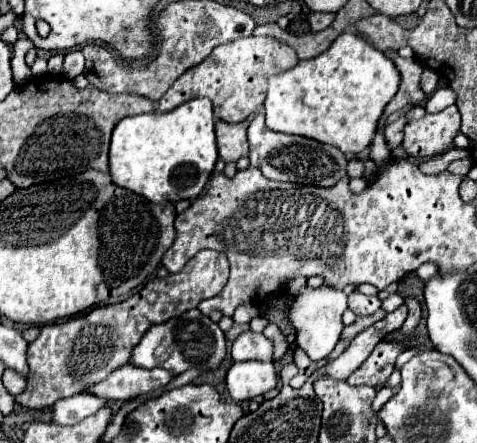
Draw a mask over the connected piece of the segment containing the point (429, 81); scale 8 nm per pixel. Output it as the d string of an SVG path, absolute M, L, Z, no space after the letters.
M431 69L423 71L423 75L421 75L421 87L423 87L423 93L427 97L437 89L437 81L439 81L439 77L437 77L435 71L431 71Z

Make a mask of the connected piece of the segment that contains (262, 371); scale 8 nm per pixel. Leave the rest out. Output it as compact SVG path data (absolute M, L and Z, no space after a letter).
M271 361L233 363L231 369L227 371L227 389L233 401L253 399L275 387L277 387L277 371Z

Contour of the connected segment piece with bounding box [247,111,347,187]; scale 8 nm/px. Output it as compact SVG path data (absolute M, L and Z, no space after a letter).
M259 111L257 117L251 121L251 125L247 129L247 141L249 141L251 165L259 167L267 179L331 187L331 185L337 185L345 177L347 159L337 147L307 139L307 137L299 137L299 135L275 133L265 127L263 111Z

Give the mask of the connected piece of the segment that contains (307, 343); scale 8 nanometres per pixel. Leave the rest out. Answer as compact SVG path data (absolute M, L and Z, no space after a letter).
M309 285L301 287L299 295L293 299L287 311L289 323L295 329L295 345L301 347L305 353L309 353L311 359L325 359L341 337L343 331L341 315L345 309L347 309L347 295L341 289L333 289L329 285L321 285L317 289Z

